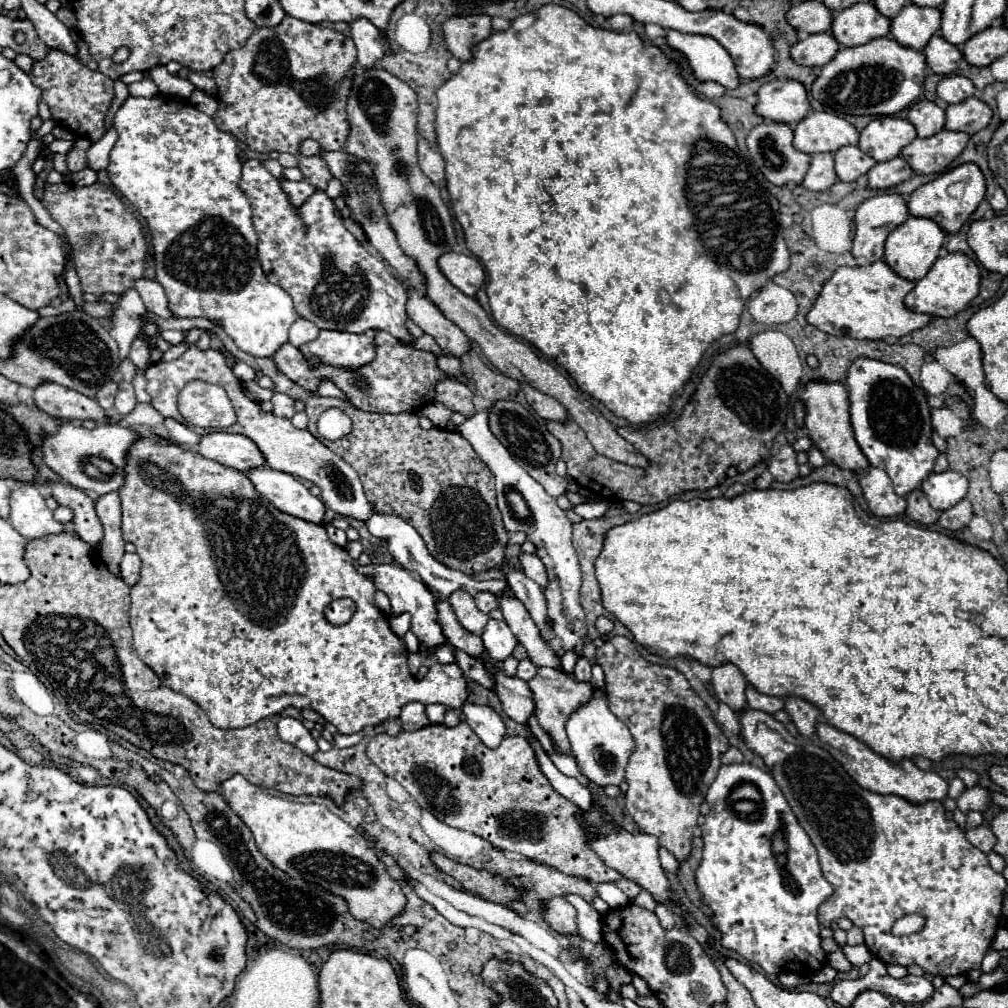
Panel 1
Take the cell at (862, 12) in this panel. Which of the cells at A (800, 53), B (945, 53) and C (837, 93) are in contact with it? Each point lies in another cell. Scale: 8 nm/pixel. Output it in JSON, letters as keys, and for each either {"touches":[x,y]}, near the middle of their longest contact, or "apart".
{"A":{"touches":[834,38]},"B":"apart","C":{"touches":[866,42]}}

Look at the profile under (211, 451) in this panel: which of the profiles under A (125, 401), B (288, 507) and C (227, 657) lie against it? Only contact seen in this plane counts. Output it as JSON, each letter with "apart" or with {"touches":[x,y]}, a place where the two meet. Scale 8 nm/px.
{"A":"apart","B":{"touches":[255,467]},"C":{"touches":[219,461]}}

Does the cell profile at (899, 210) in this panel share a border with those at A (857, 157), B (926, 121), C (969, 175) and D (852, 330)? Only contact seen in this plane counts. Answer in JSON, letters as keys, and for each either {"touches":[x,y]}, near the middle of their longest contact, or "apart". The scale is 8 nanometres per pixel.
{"A":"apart","B":"apart","C":{"touches":[907,207]},"D":{"touches":[873,262]}}

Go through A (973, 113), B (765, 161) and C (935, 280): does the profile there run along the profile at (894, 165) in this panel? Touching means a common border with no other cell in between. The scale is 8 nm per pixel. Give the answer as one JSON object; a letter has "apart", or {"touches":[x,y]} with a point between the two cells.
{"A":"apart","B":"apart","C":"apart"}

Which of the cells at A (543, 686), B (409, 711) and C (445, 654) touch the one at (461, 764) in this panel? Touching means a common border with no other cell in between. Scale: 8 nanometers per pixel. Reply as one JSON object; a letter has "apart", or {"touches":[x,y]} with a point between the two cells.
{"A":"apart","B":{"touches":[417,729]},"C":"apart"}

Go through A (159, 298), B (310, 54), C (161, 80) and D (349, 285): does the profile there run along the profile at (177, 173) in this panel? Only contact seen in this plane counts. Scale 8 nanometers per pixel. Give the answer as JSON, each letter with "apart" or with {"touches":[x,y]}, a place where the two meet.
{"A":{"touches":[166,296]},"B":{"touches":[225,131]},"C":{"touches":[174,97]},"D":{"touches":[257,243]}}

